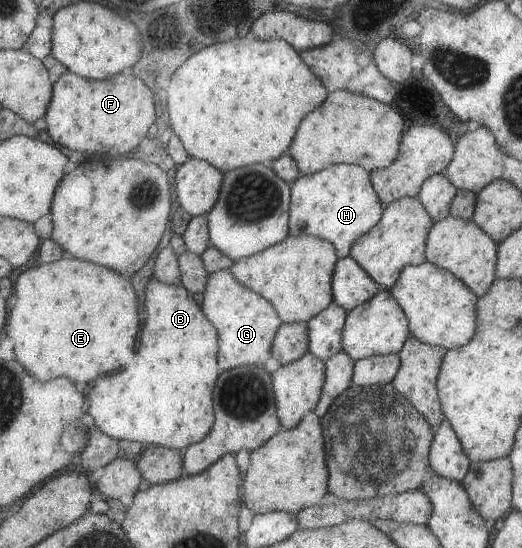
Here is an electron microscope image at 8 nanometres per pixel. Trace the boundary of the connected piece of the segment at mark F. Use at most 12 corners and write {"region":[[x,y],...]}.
{"region":[[68,71],[46,116],[55,143],[125,156],[157,123],[152,89]]}

